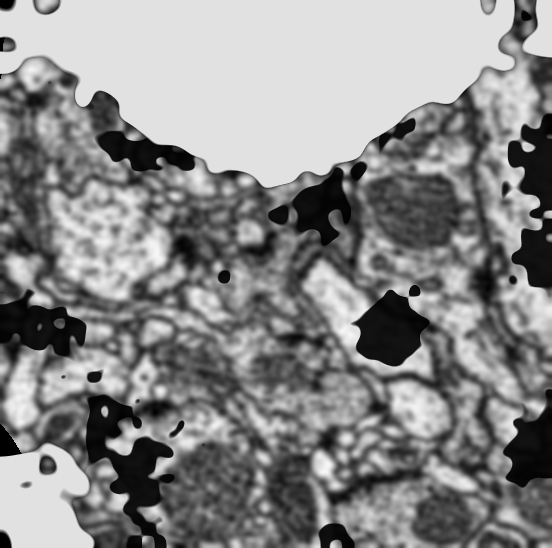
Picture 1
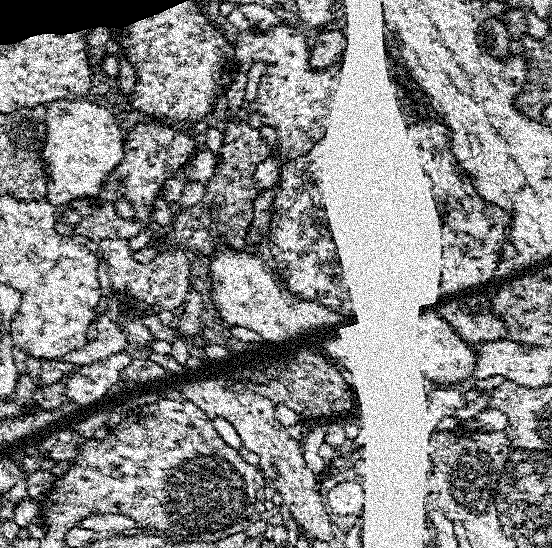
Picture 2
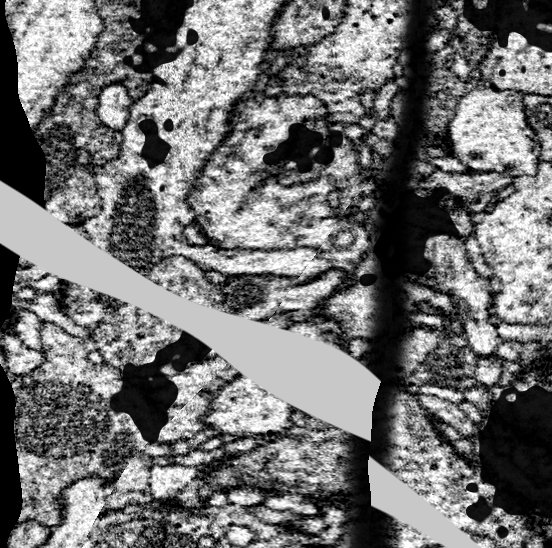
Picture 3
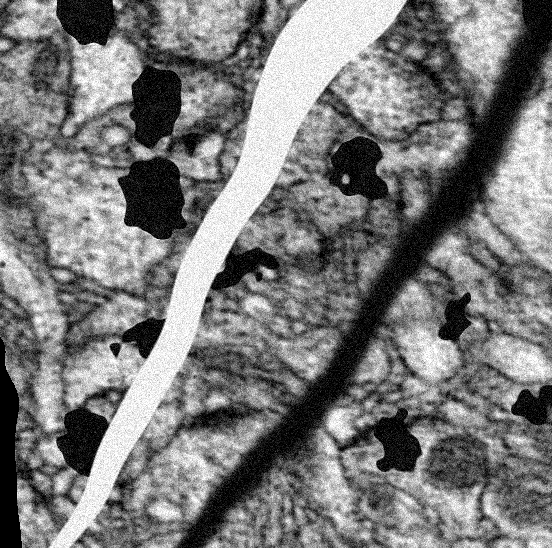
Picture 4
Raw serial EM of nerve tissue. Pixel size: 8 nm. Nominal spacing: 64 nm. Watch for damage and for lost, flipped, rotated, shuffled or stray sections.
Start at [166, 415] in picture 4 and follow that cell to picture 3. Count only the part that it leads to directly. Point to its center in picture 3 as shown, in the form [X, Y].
[448, 412]

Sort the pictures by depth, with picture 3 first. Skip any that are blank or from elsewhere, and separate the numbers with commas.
3, 2, 4, 1

